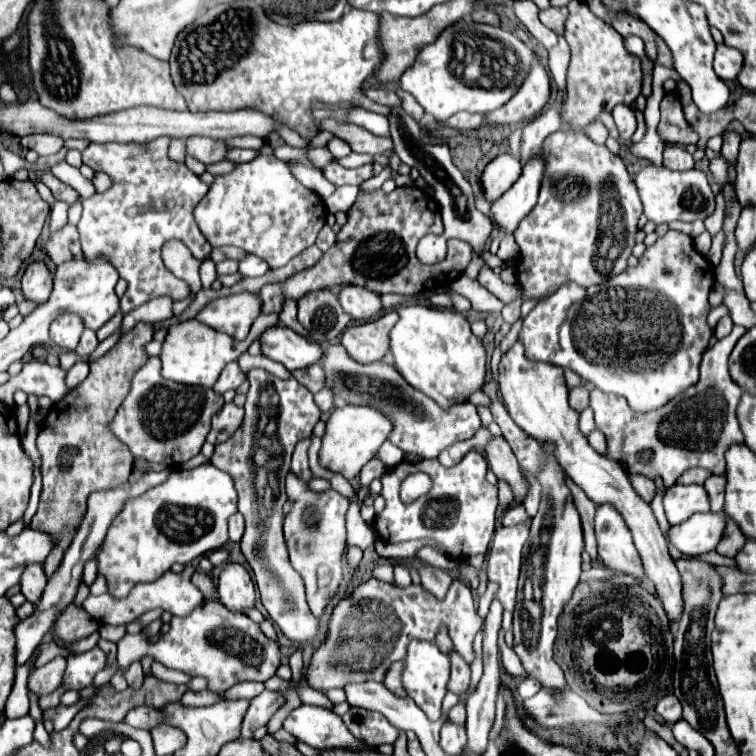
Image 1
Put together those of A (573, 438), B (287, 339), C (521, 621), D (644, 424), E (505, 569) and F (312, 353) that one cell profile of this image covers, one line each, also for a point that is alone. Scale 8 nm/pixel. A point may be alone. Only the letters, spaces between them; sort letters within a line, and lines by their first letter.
A
B F
C
D
E

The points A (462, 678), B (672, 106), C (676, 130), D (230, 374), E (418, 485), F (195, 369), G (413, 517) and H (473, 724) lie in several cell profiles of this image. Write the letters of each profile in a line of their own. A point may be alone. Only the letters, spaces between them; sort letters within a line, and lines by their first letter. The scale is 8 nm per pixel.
A
B C
D
E
F
G
H

